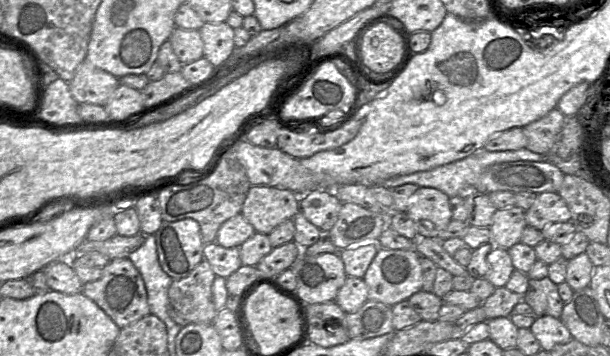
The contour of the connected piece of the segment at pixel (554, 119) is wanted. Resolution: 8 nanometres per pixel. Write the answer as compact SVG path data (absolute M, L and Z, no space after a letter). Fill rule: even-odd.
M557 108L543 118L523 128L527 138L526 147L532 152L547 154L556 142L563 128L565 116Z

